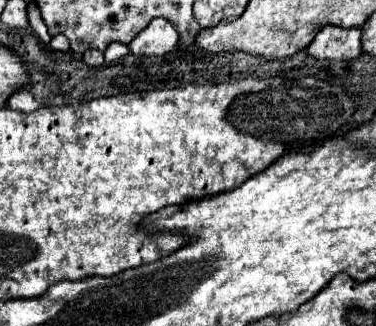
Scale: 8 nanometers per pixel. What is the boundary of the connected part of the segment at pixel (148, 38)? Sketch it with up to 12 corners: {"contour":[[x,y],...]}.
{"contour":[[157,18],[131,40],[135,56],[163,56],[177,30]]}

